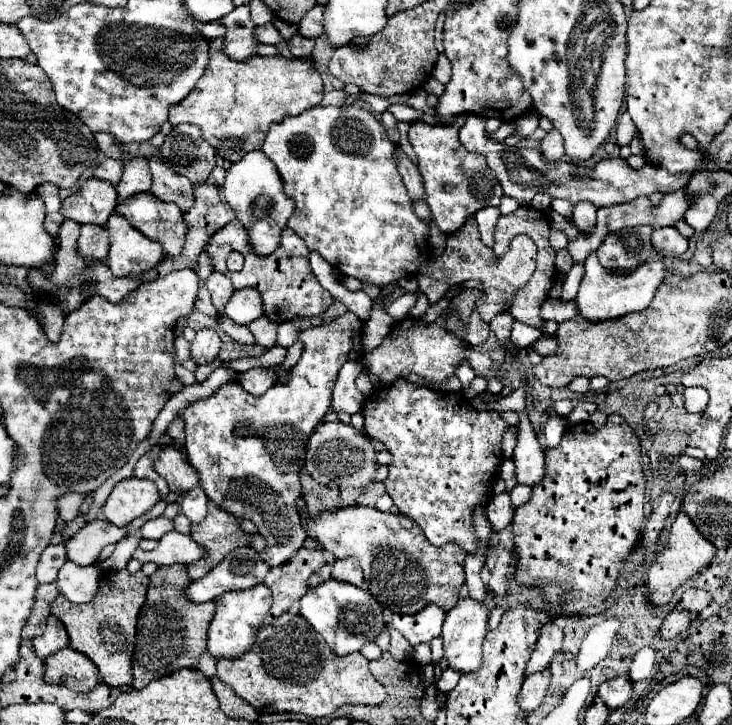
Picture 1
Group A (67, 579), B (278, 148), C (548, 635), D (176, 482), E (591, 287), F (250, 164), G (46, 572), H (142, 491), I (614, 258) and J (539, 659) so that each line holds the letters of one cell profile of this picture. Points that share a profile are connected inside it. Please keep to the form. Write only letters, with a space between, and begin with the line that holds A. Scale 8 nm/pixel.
A
B
C J
D
E
F
G
H
I

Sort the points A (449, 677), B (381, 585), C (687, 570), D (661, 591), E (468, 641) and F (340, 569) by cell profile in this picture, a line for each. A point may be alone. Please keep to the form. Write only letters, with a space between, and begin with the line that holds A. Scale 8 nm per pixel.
A
B
C D
E
F

